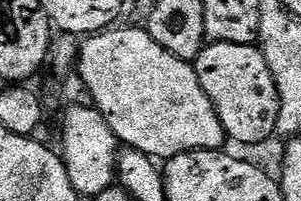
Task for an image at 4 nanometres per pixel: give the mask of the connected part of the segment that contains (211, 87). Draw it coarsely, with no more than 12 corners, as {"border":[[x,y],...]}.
{"border":[[207,43],[192,64],[231,142],[278,133],[257,44]]}

